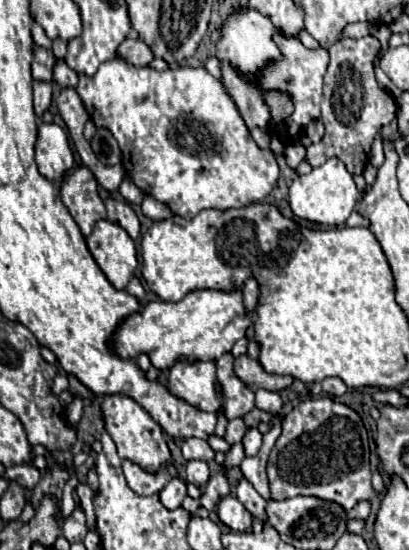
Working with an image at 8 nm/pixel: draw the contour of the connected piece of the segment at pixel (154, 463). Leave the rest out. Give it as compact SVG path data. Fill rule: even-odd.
M119 393L105 395L101 399L101 417L105 423L105 431L111 435L113 443L117 445L121 459L129 459L147 471L159 471L159 469L167 467L171 453L169 453L167 441L163 437L161 425L155 423L151 419L151 415L139 403L135 403L127 395L119 395Z

